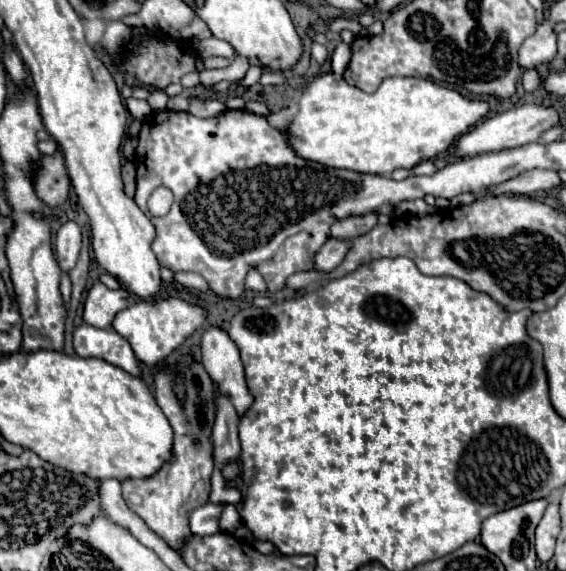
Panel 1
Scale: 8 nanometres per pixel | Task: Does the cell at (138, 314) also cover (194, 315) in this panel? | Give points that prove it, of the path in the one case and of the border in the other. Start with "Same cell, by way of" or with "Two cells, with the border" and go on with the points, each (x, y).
Same cell, by way of (166, 310)

